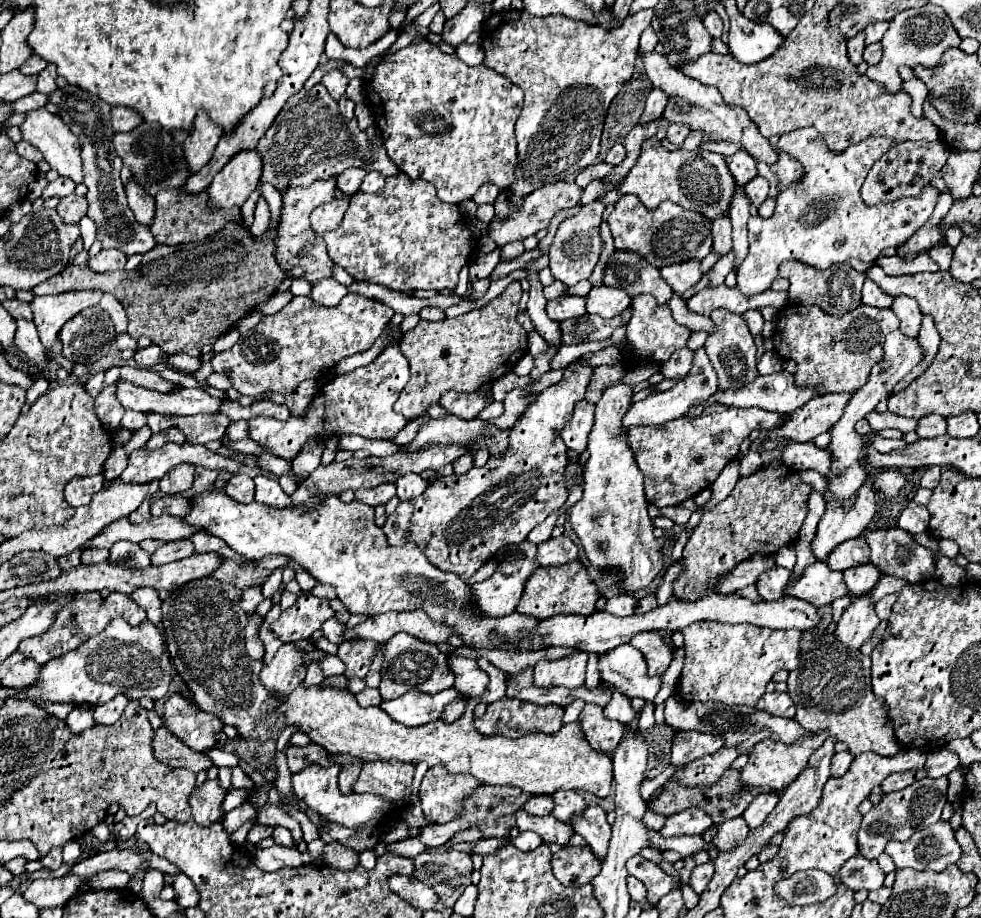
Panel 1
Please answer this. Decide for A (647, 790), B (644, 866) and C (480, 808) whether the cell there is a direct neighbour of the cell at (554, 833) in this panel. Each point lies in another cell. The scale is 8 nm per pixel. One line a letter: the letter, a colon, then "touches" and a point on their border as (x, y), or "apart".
A: apart
B: apart
C: touches (514, 815)

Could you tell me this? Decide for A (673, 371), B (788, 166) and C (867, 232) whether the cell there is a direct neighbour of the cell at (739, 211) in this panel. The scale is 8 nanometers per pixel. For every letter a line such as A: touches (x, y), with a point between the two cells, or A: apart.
A: apart
B: apart
C: touches (748, 243)

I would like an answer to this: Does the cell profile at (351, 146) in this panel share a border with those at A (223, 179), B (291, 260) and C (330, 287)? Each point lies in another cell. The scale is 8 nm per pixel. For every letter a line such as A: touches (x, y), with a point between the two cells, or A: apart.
A: touches (260, 161)
B: touches (310, 184)
C: apart

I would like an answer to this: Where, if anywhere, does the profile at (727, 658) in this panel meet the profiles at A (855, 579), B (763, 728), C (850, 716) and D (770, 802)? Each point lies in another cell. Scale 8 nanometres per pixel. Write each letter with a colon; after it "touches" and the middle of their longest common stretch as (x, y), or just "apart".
A: apart
B: touches (713, 700)
C: touches (800, 653)
D: apart

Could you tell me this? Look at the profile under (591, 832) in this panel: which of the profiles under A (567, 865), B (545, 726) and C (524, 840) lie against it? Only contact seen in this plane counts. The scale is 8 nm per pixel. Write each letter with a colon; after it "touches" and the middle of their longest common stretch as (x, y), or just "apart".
A: touches (594, 853)
B: apart
C: apart

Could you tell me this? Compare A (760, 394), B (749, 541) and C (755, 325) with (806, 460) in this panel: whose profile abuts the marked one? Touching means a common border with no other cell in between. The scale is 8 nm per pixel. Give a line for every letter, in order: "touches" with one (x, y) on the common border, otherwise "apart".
A: apart
B: touches (790, 467)
C: apart

